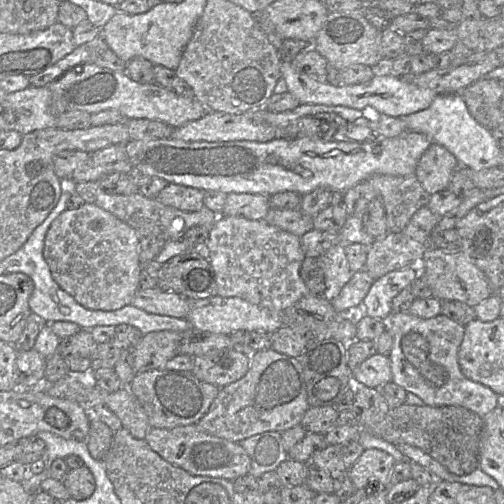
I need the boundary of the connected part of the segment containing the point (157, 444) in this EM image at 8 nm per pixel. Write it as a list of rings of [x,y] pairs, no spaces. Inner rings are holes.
[[[192,424],[171,429],[151,427],[145,436],[150,448],[162,459],[192,475],[224,478],[231,481],[249,474],[251,459],[238,442],[211,435]]]

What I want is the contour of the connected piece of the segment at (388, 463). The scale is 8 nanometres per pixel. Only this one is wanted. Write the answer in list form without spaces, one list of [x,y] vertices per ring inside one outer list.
[[[365,449],[359,459],[348,470],[356,490],[368,484],[388,488],[391,472],[397,462],[388,453],[379,449]]]

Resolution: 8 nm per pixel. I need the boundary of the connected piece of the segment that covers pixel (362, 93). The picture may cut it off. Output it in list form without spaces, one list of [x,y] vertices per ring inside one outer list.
[[[280,61],[281,77],[285,80],[288,92],[302,104],[320,104],[327,106],[344,106],[353,109],[371,107],[381,114],[390,117],[405,117],[427,109],[436,94],[427,88],[422,88],[406,78],[396,76],[389,70],[380,70],[371,80],[362,84],[334,86],[323,79],[314,79],[293,68],[291,63]]]

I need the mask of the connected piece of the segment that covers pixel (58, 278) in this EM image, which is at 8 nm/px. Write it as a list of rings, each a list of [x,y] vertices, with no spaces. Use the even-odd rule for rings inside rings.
[[[91,203],[66,209],[50,225],[44,240],[43,257],[55,282],[79,304],[93,310],[117,310],[131,304],[140,284],[140,236],[112,213]]]

